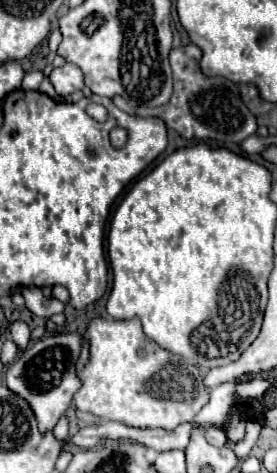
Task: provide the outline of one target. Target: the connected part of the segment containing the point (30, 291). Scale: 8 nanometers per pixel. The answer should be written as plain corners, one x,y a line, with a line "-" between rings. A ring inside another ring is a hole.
24,287
22,295
26,299
26,307
30,313
34,313
36,317
50,317
54,313
62,313
64,311
64,303
54,299
54,297
46,297
42,293
42,289
38,287

